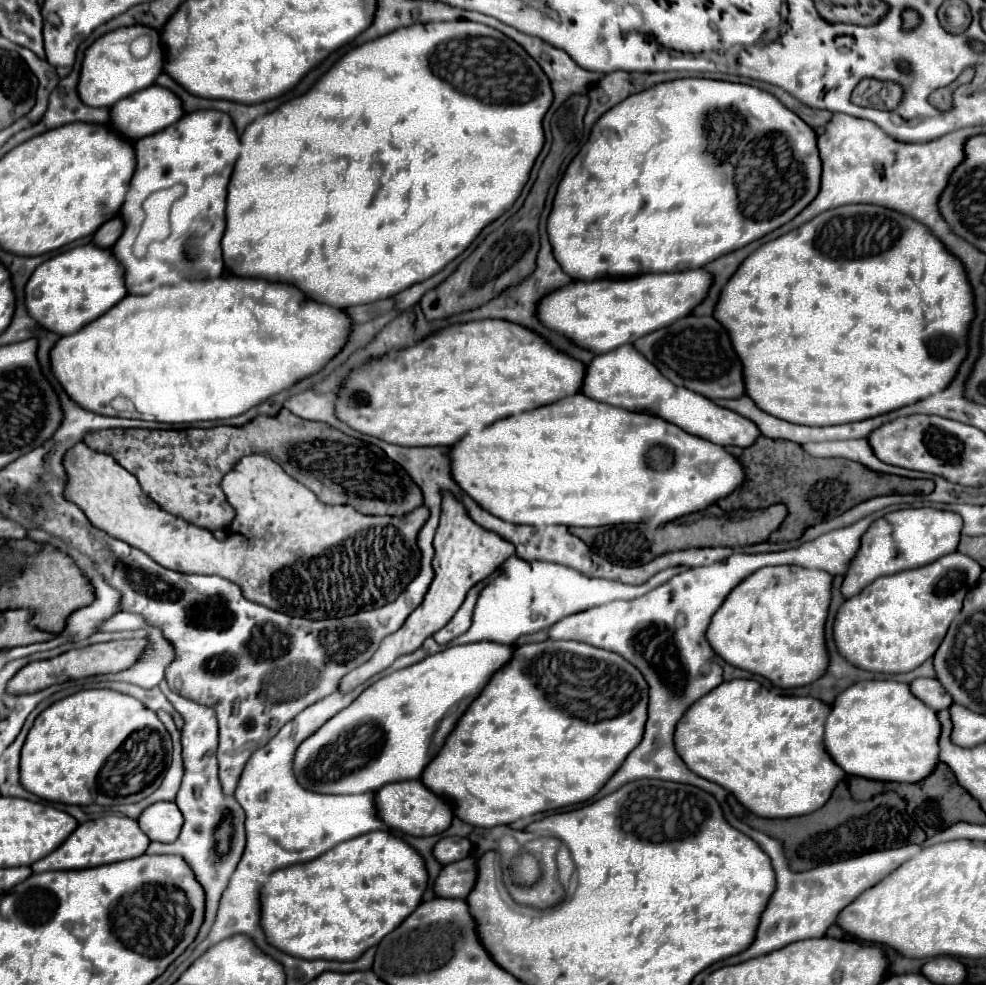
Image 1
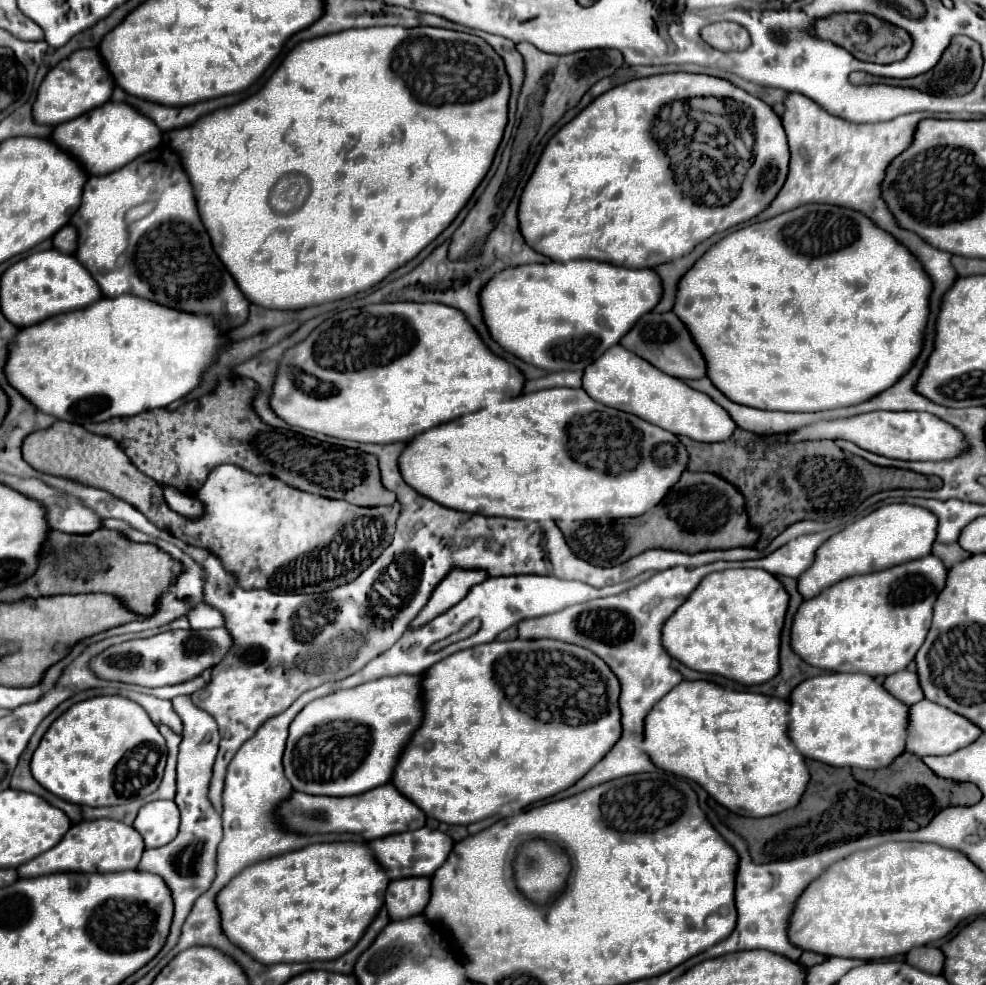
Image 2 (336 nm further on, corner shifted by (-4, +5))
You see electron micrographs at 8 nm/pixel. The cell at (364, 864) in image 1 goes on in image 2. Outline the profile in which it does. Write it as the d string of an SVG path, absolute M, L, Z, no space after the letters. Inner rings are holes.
M322 842L244 868L220 890L216 904L222 914L224 934L256 962L334 960L352 950L374 922L384 906L388 884L388 870L380 866L366 842Z

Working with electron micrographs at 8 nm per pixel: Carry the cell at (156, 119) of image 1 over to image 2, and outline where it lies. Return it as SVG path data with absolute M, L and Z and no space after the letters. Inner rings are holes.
M106 102L100 108L90 110L66 124L58 124L54 128L52 140L60 144L66 152L70 152L78 162L88 170L88 174L110 174L126 162L132 162L140 154L154 150L162 142L162 130L156 126L154 120L140 114L126 102Z

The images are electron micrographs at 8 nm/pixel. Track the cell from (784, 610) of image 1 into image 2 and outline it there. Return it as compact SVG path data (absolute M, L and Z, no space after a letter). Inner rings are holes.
M738 568L708 574L698 590L662 628L672 658L698 672L720 674L742 684L762 684L780 672L780 638L790 594L784 584L760 568Z

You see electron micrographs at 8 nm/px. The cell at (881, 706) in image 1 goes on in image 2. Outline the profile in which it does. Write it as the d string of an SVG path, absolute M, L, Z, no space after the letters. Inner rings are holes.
M822 674L804 680L790 696L788 734L806 758L830 764L878 770L890 766L906 746L908 706L866 674Z

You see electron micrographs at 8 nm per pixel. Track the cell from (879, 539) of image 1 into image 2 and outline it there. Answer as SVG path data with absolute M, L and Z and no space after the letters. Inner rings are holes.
M912 504L882 506L872 514L846 526L830 540L826 540L818 548L814 566L810 566L810 570L806 570L806 574L798 578L798 590L804 598L814 598L822 590L844 578L856 574L870 574L876 570L886 570L890 566L924 558L932 552L936 536L938 536L938 518L934 512Z

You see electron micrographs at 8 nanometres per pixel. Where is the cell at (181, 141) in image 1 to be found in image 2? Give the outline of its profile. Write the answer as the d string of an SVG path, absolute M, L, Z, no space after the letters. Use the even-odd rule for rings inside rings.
M162 144L110 174L90 176L82 206L70 224L80 232L76 258L90 270L106 298L130 292L174 310L206 312L224 330L246 322L250 302L214 254L198 212L194 186L170 146ZM148 200L158 202L156 210L128 226L124 222L126 210Z

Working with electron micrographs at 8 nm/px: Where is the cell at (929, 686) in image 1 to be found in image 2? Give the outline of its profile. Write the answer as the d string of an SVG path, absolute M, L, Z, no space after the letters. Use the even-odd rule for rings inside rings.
M902 670L902 672L888 676L884 680L884 686L890 694L894 694L898 700L902 700L908 706L912 706L924 698L924 692L918 682L918 674L908 672L908 670Z

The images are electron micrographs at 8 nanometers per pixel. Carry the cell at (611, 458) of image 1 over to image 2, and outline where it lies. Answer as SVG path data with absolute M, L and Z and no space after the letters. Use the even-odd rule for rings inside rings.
M550 388L550 390L520 394L518 398L504 400L496 406L490 406L490 408L478 410L474 414L466 414L462 418L446 422L444 426L436 426L434 430L426 430L426 434L418 434L418 438L414 438L406 444L406 452L402 452L400 470L402 470L402 478L410 486L414 486L414 490L418 490L420 494L426 494L428 498L434 498L438 504L444 504L444 506L450 506L456 510L464 510L464 512L478 512L478 514L486 514L486 516L504 516L504 518L538 522L540 524L538 530L542 530L542 548L544 548L548 560L560 568L560 562L572 562L572 558L576 555L571 551L562 532L552 520L598 520L598 518L642 516L664 500L664 496L670 492L670 488L680 480L682 472L686 472L688 462L690 462L688 450L674 434L670 434L670 432L666 432L634 414L604 406L604 404L592 400L586 394L586 390L582 390L582 388Z

